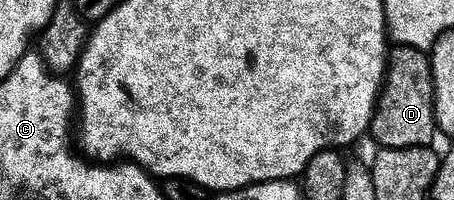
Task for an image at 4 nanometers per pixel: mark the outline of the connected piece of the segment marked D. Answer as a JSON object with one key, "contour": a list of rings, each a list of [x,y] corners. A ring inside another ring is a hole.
{"contour":[[[396,46],[388,55],[388,73],[384,76],[384,88],[380,92],[380,100],[376,104],[376,115],[372,118],[370,138],[377,142],[376,146],[386,149],[414,149],[431,147],[438,138],[436,124],[436,89],[432,75],[432,60],[425,51],[415,50],[409,46]]]}

